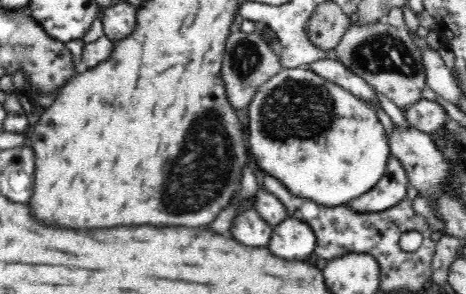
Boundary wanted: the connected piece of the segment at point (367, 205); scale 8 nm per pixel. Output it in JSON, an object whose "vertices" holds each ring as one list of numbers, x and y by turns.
{"vertices":[[390,156,387,170,381,176,377,186,365,192,363,196,351,200,346,206,361,215,368,215,369,212,383,212,406,198,408,183,403,165,394,156]]}

